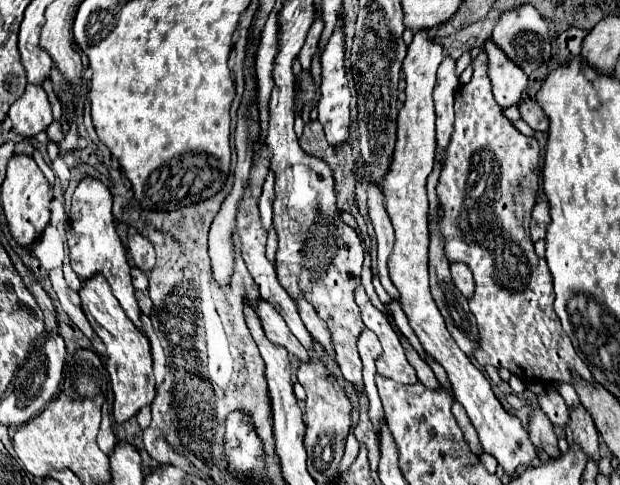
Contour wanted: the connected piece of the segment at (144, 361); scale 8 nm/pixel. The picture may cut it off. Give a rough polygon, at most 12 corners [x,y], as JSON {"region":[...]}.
{"region":[[107,279],[79,289],[123,423],[155,397],[149,339]]}

